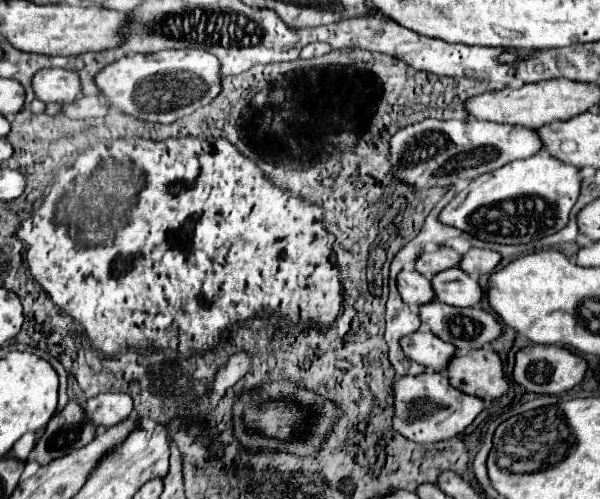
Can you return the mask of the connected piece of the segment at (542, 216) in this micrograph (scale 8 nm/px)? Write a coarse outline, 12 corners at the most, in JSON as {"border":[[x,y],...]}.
{"border":[[550,153],[480,175],[440,213],[482,241],[566,227],[580,169]]}

